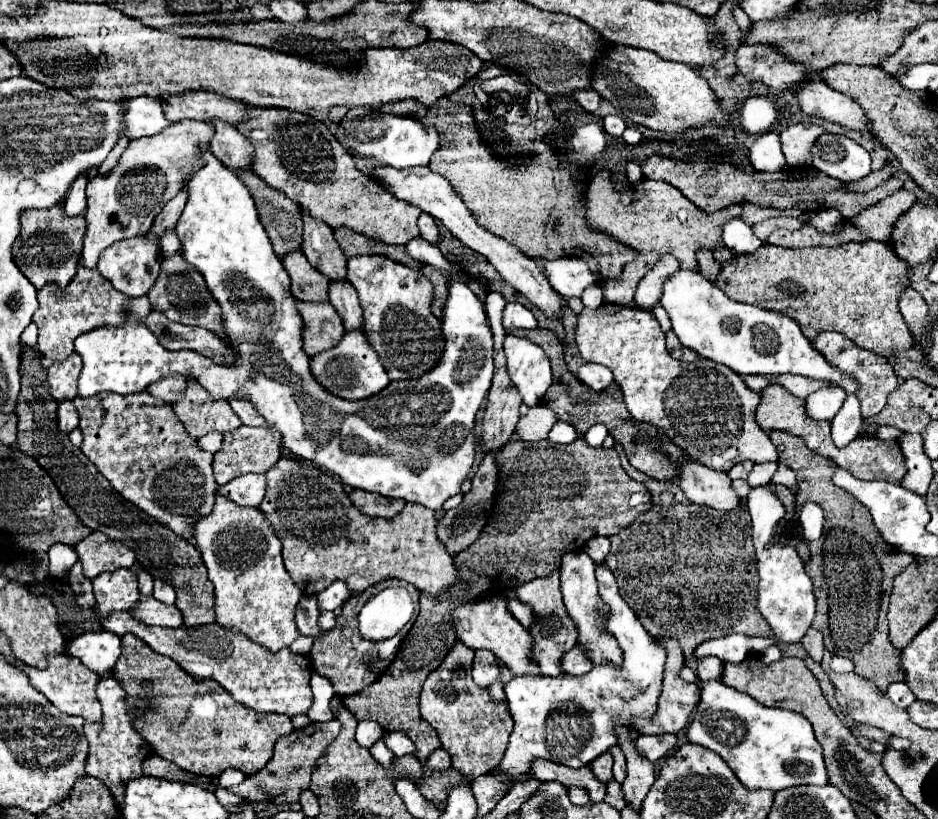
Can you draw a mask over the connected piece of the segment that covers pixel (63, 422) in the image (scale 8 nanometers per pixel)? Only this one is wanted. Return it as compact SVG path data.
M72 400L60 402L60 406L58 406L58 426L64 434L70 434L78 426L78 410L74 408Z

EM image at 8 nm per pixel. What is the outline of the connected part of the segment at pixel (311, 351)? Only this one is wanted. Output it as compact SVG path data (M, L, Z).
M296 300L300 316L304 320L302 328L302 350L308 356L324 352L342 338L344 326L336 308L326 302L302 302Z

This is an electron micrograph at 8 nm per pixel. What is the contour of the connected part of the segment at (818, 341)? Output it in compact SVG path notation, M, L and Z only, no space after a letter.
M820 332L820 334L816 334L814 340L812 340L812 346L824 356L824 360L828 364L836 366L842 374L848 374L852 380L858 382L856 398L860 400L862 418L878 416L880 410L886 404L888 394L892 392L892 388L898 386L898 378L896 378L896 372L894 372L892 364L876 352L868 352L868 350L856 346L850 338L846 338L844 334L838 334L838 332Z

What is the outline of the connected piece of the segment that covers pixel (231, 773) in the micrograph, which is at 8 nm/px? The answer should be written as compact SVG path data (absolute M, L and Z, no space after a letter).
M230 768L230 770L224 770L224 772L218 776L218 786L230 788L230 786L236 786L236 784L240 784L244 778L246 778L246 776L244 776L240 770L234 770L234 768Z

